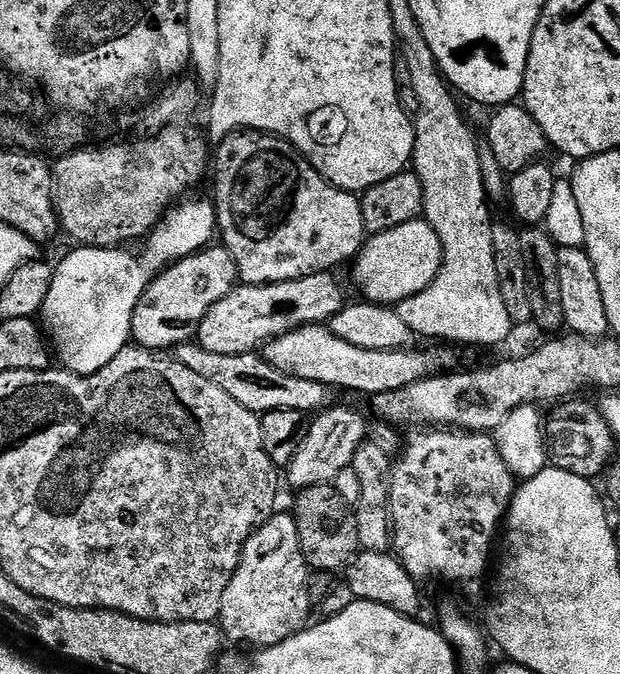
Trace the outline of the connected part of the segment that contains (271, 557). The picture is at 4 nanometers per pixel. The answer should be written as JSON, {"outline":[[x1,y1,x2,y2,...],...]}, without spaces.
{"outline":[[273,514,261,528,244,543,240,565,222,594,221,632,229,641,253,644,253,649,272,648,295,636,309,623,308,574,309,567,298,542,295,515]]}

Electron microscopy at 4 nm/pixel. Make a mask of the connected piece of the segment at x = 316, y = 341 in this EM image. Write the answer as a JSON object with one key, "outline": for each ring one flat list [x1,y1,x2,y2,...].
{"outline":[[308,324,268,341,263,345,262,355,267,364,272,364,274,370,282,370,282,374,310,378,337,389,345,388,348,392,365,392,366,397,373,398,383,392,401,390,428,376,451,373,457,367,457,349,452,346,432,347,436,348,428,348,425,352,419,352,416,346,398,350,362,350,362,346,342,342,342,338,335,336,324,324]]}

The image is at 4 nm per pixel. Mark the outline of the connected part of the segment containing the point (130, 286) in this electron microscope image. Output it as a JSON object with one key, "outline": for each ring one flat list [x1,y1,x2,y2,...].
{"outline":[[189,198,181,199,172,205,164,213,164,218,156,224,156,227,149,232,145,237,144,243,147,245,142,247,140,252,136,255,128,252,126,248,96,248,88,245,73,247,73,251,68,253,58,264,53,267,50,290,47,291,46,301,40,311,40,324,46,338,51,346,53,355,58,356,59,364,65,371,72,372,76,376,89,376,90,374,97,373,102,367,109,365,110,362,119,354,124,347,129,345,131,341,132,333,132,318,133,311,136,309,137,303,141,300,142,294,147,290,149,283,153,281,153,278,159,276,169,264,176,263,179,259,184,259,187,256,192,256,193,253,199,252,201,249,207,247,215,237,216,227,216,207,215,203,211,200,188,200]]}

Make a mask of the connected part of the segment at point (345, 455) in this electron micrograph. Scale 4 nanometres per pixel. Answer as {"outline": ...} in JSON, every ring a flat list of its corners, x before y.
{"outline":[[338,404,331,405,317,413,305,429,304,438,294,458,286,466,288,480,299,490,312,485,333,483,336,475,351,467,354,454,367,439,366,420]]}

